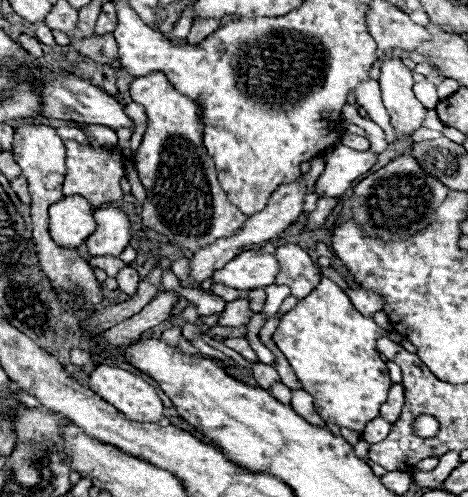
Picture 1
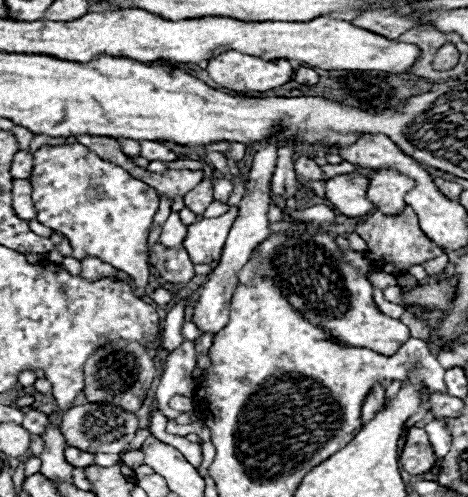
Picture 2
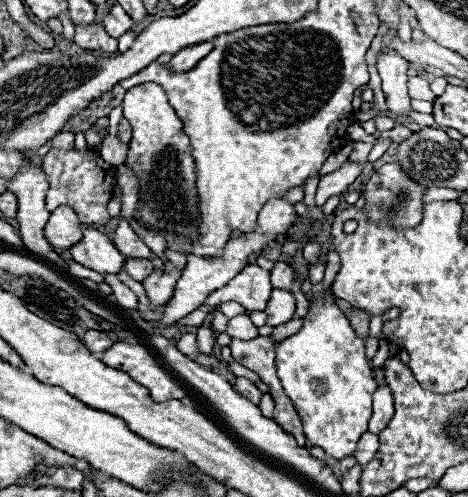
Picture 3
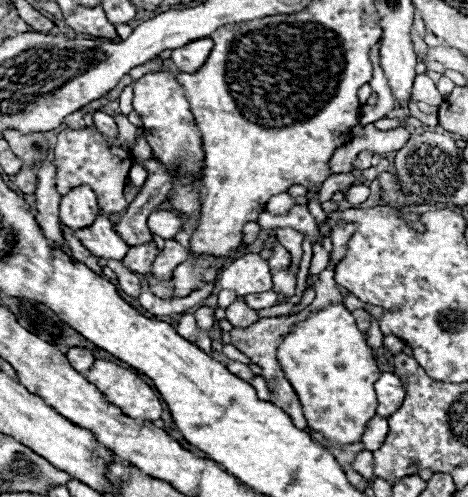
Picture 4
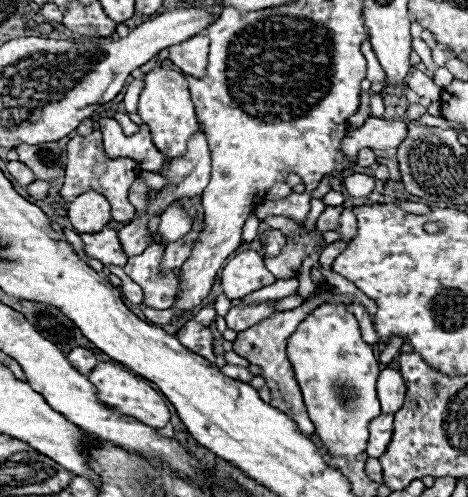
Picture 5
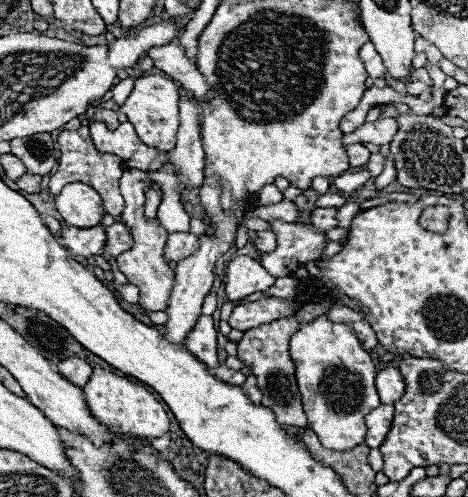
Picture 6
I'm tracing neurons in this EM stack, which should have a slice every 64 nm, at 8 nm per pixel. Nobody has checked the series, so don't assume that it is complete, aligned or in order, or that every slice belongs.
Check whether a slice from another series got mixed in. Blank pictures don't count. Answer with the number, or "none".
none

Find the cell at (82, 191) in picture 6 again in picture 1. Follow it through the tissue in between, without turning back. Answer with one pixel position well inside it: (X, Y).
(72, 221)

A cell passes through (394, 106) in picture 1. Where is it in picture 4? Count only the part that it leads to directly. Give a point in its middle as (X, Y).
(398, 59)

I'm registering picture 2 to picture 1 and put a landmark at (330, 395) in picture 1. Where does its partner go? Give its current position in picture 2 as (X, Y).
(82, 167)

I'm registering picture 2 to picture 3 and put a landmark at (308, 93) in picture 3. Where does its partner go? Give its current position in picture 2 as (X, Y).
(256, 424)

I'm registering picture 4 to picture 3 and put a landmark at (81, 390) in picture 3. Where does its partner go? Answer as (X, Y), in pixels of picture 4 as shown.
(67, 404)

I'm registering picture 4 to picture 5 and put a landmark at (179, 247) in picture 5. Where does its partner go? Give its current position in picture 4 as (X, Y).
(177, 242)

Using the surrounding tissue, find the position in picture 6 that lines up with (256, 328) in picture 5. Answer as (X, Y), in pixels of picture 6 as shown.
(257, 327)

